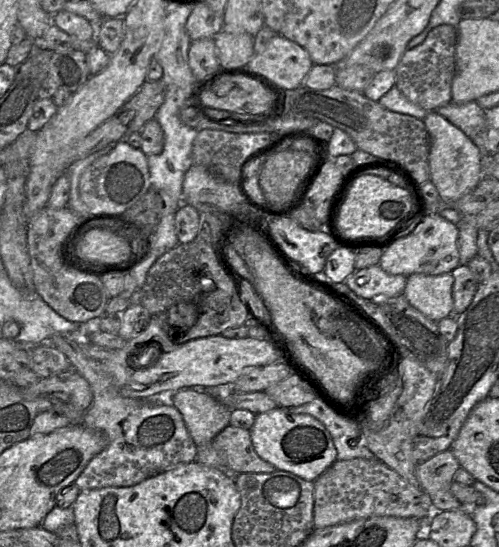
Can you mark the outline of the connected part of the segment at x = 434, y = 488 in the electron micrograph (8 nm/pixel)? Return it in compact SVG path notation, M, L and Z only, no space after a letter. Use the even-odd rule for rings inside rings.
M450 449L442 451L415 468L421 488L430 496L435 511L459 509L462 505L450 491L460 464Z

